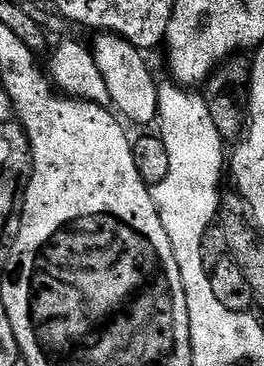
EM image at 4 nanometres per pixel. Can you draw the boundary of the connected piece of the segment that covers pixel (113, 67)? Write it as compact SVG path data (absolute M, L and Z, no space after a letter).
M100 33L96 38L99 39L93 42L95 63L105 76L111 106L128 123L131 121L135 126L147 126L151 122L152 125L159 117L159 82L151 75L151 70L143 59L146 58L144 51L137 49L133 44L129 44L129 40L116 34Z

